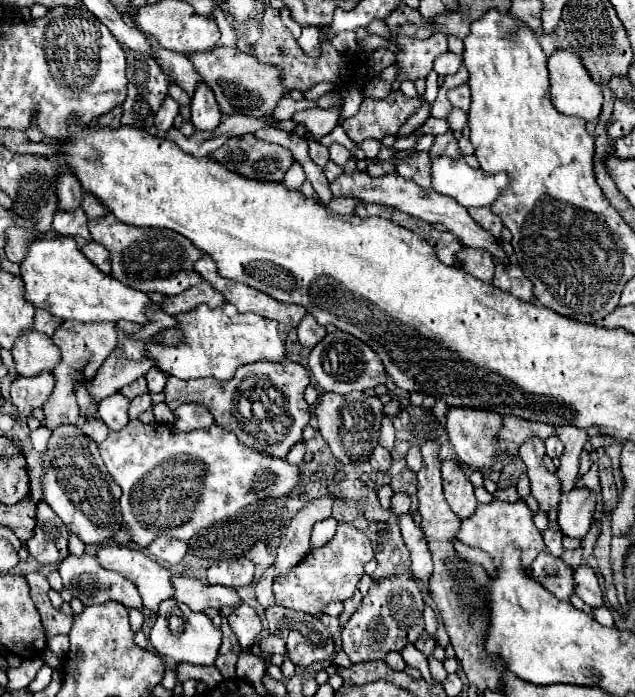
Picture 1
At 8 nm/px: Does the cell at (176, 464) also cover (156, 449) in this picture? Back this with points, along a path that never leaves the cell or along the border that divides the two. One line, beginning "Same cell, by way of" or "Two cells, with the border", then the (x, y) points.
Same cell, by way of (168, 454)

